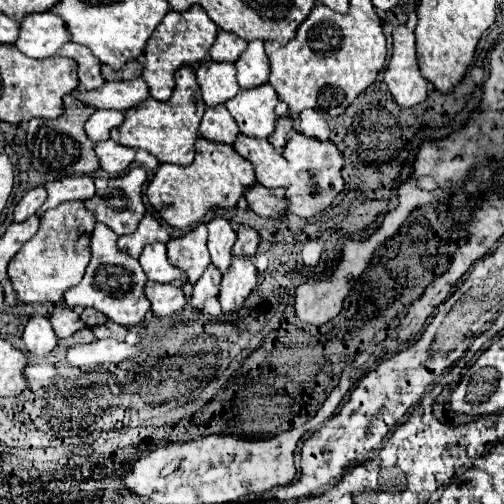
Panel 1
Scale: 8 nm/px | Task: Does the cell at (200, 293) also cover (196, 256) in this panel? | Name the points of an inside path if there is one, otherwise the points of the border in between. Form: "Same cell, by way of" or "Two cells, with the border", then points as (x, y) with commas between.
Two cells, with the border (193, 285), (197, 280), (199, 280), (199, 278), (203, 275), (203, 272), (205, 272), (205, 270), (207, 269), (207, 266), (211, 263)

